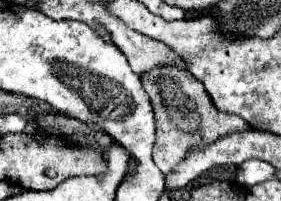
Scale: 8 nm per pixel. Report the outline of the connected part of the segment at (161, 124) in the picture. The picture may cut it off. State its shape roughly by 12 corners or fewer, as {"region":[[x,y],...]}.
{"region":[[190,71],[144,75],[156,115],[154,163],[192,149],[250,125],[220,113]]}

